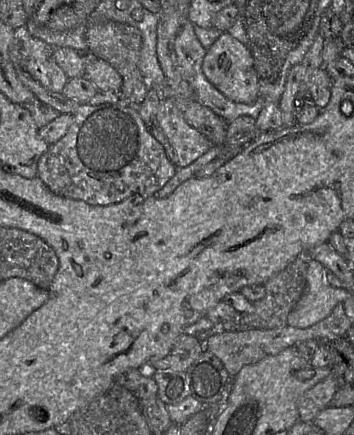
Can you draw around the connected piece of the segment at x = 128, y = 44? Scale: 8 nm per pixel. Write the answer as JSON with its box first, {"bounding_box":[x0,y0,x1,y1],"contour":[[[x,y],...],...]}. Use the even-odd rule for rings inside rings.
{"bounding_box":[85,21,149,111],"contour":[[[106,21],[90,25],[85,33],[86,50],[95,58],[108,62],[122,77],[121,93],[132,109],[139,111],[148,90],[149,84],[142,76],[138,63],[142,47],[141,32],[129,24]]]}

